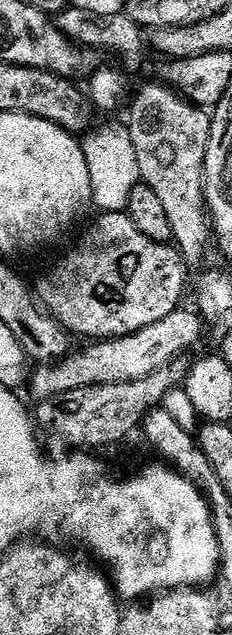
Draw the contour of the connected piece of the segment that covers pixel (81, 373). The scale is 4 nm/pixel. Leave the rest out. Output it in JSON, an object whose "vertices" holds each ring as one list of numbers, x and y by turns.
{"vertices":[[180,307,174,309,165,319,158,323,149,323,149,327,141,327,141,331,130,333,124,337,99,339,88,349,76,348,62,357,60,361,43,363,39,369,30,374,29,386,36,402,61,395,65,391,77,391,77,387,90,385,116,385,129,383,137,379,145,379,145,375,153,375,161,367,171,361,180,360,203,337,205,322,194,308]]}

